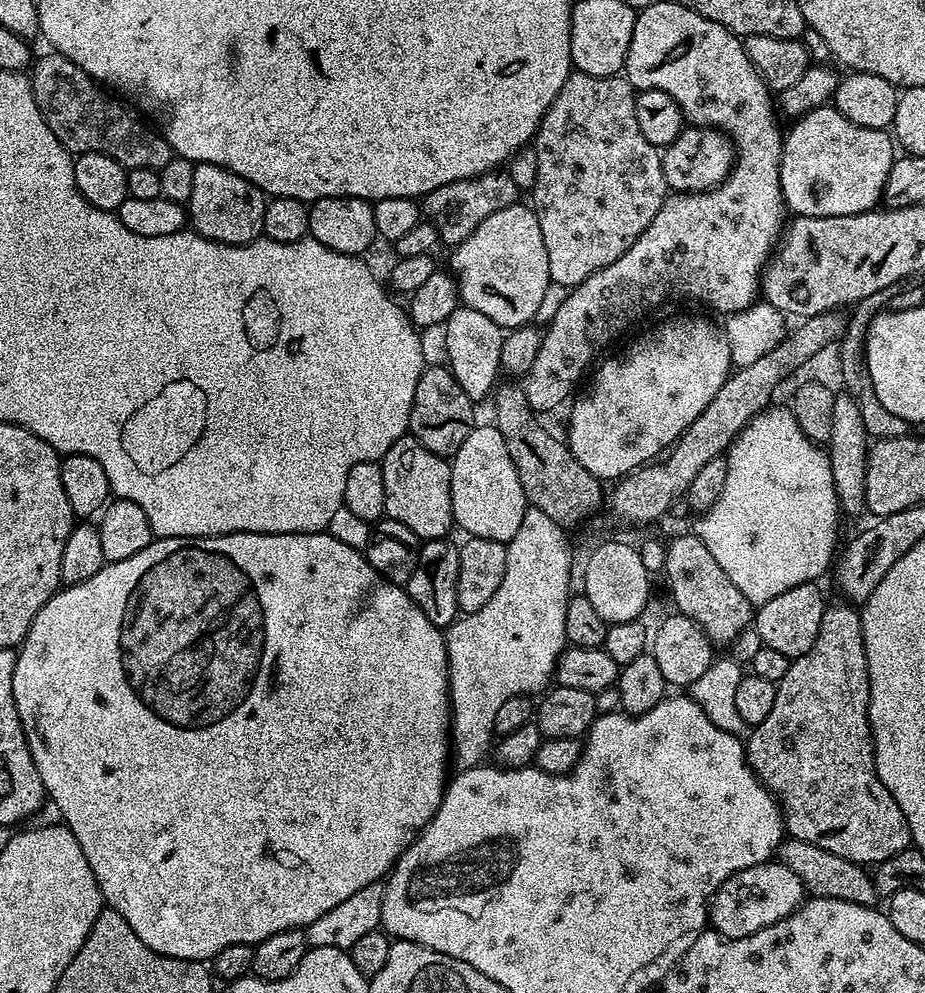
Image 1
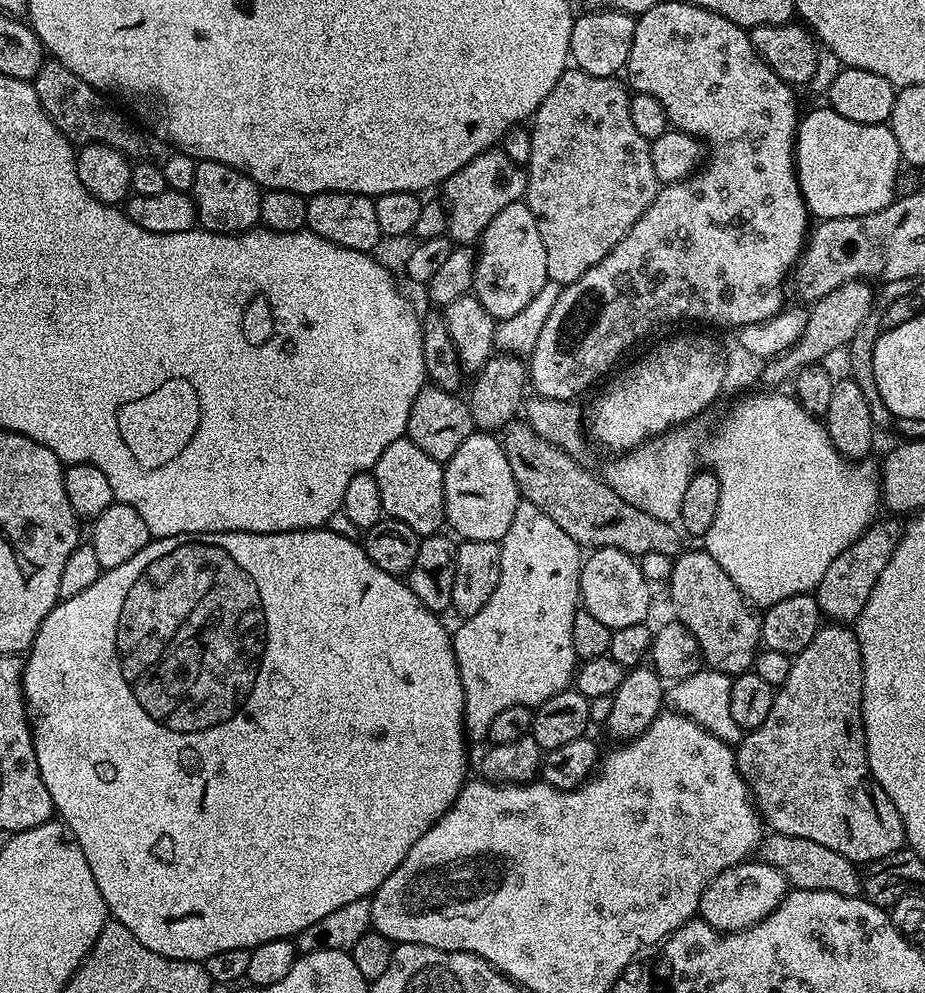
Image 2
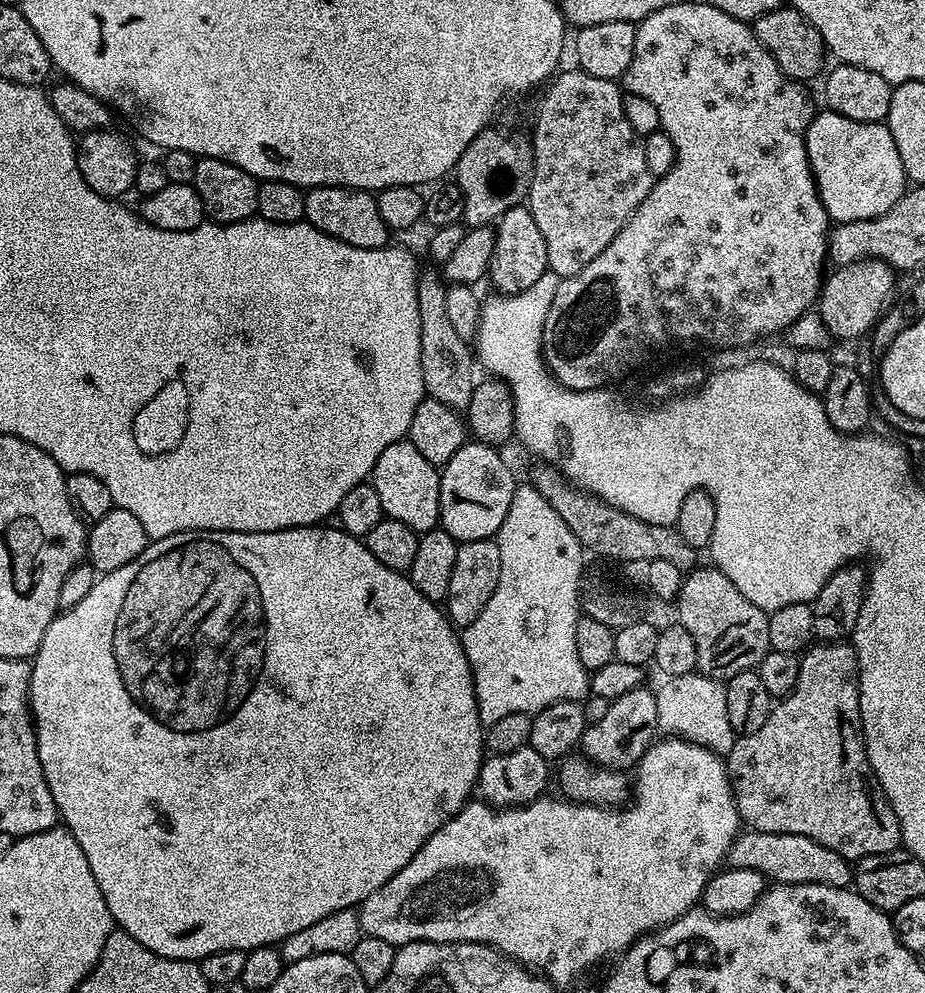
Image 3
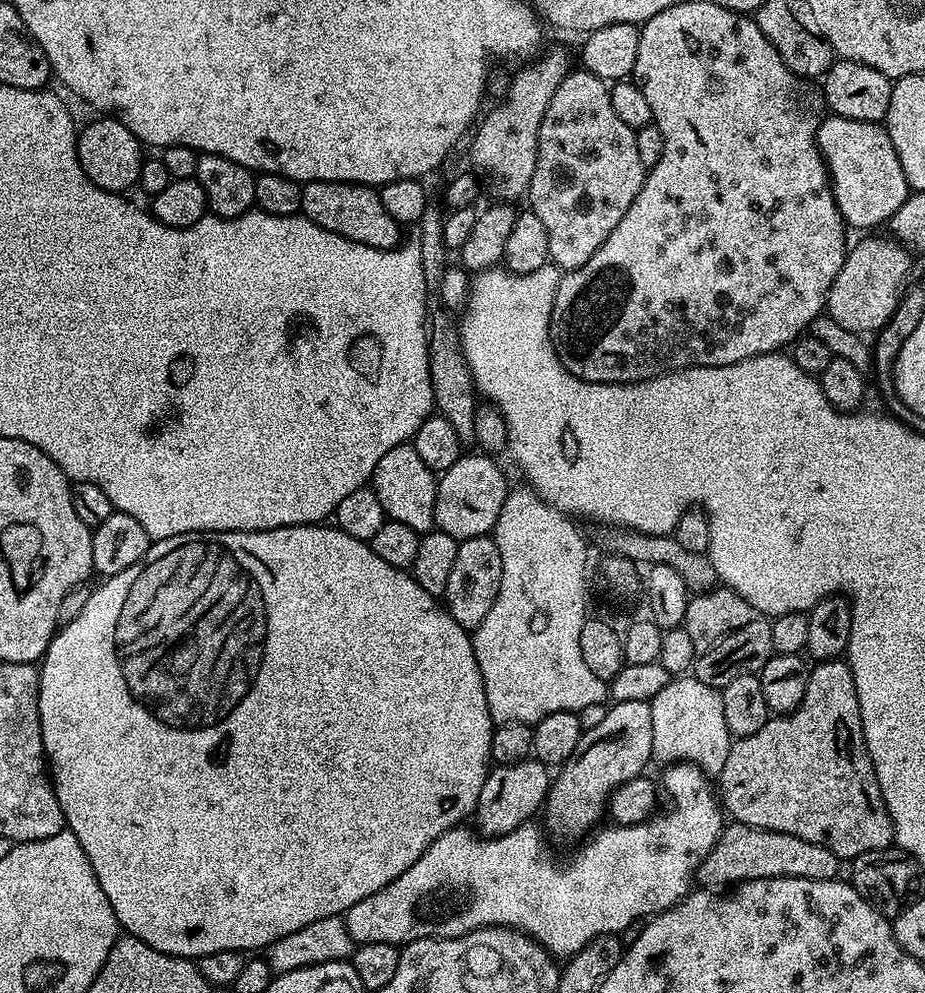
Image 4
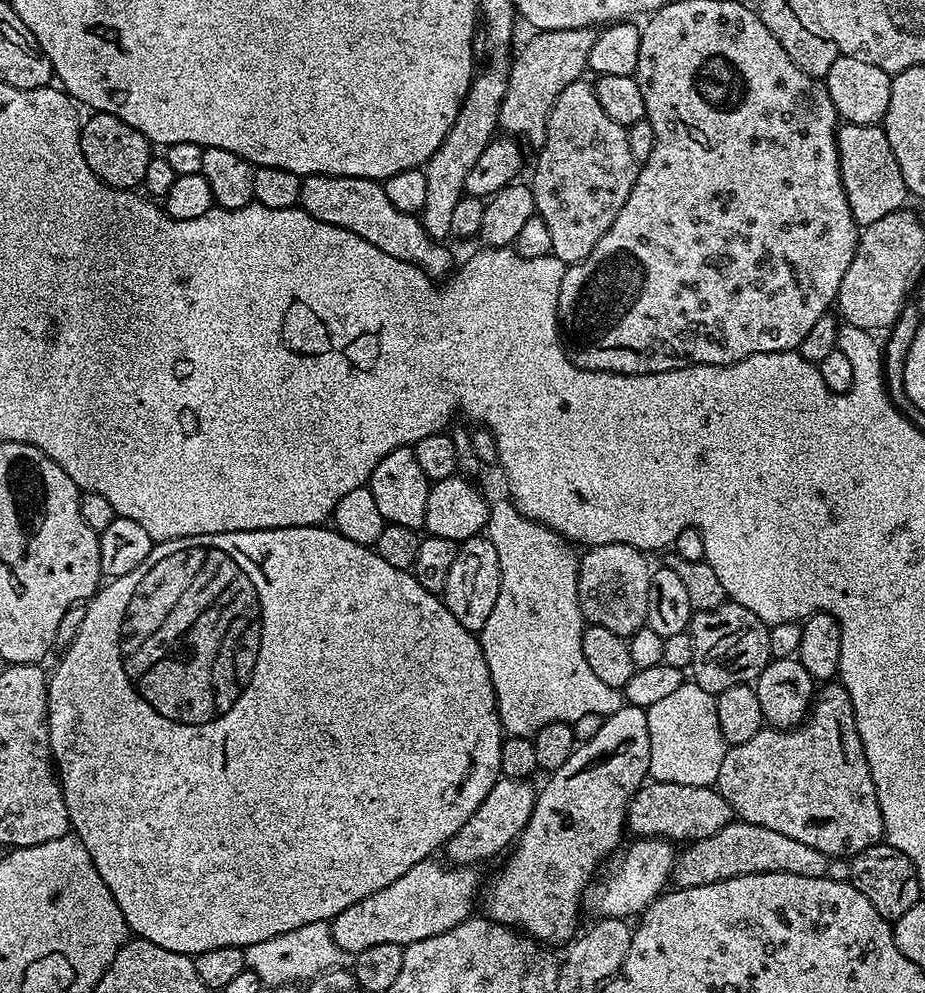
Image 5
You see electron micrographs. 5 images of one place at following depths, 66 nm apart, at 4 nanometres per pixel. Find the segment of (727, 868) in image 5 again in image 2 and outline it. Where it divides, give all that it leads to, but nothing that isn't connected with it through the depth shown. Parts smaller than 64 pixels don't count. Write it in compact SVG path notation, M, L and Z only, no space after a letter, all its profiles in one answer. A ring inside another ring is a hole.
M772 832L761 839L758 860L778 870L792 888L826 890L830 894L858 896L862 892L862 872L838 850L830 850L810 838L794 838L790 834Z

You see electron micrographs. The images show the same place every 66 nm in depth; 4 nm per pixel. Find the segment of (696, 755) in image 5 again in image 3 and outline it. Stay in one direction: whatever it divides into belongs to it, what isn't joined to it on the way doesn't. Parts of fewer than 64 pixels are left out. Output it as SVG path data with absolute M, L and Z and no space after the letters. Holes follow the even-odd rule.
M697 671L667 677L663 683L656 692L656 723L659 731L672 738L701 744L703 748L709 748L721 758L727 757L738 733L734 726L730 726L730 714L726 710L725 685L719 680L701 676Z

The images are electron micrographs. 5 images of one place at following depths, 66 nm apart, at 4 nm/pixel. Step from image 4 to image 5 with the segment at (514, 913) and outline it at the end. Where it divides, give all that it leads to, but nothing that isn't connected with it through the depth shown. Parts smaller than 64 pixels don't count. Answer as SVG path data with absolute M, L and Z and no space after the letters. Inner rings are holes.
M636 838L631 842L633 844L628 849L625 847L619 853L620 861L613 866L604 884L597 883L591 889L590 900L592 896L592 904L600 911L598 913L601 917L639 917L669 887L677 849L672 849L675 847L669 841L655 838ZM436 858L418 862L410 866L398 882L374 890L374 894L362 898L362 902L354 902L354 906L346 906L346 910L330 922L334 942L338 942L342 950L355 954L370 950L370 946L382 946L382 942L407 946L464 923L473 915L472 903L475 900L477 903L482 888L482 880L480 884L480 876L476 873L479 871L472 866L441 864Z

